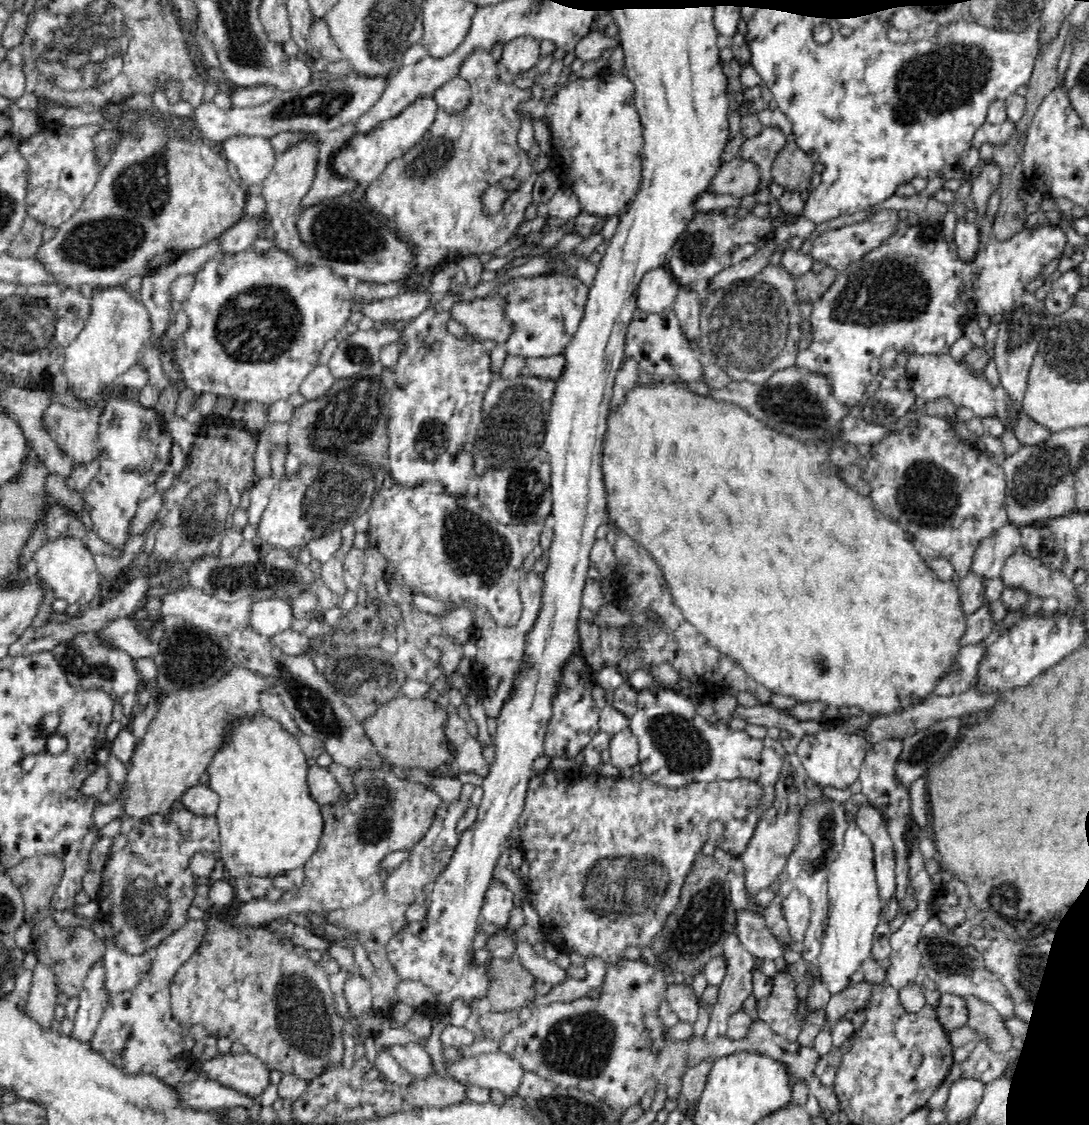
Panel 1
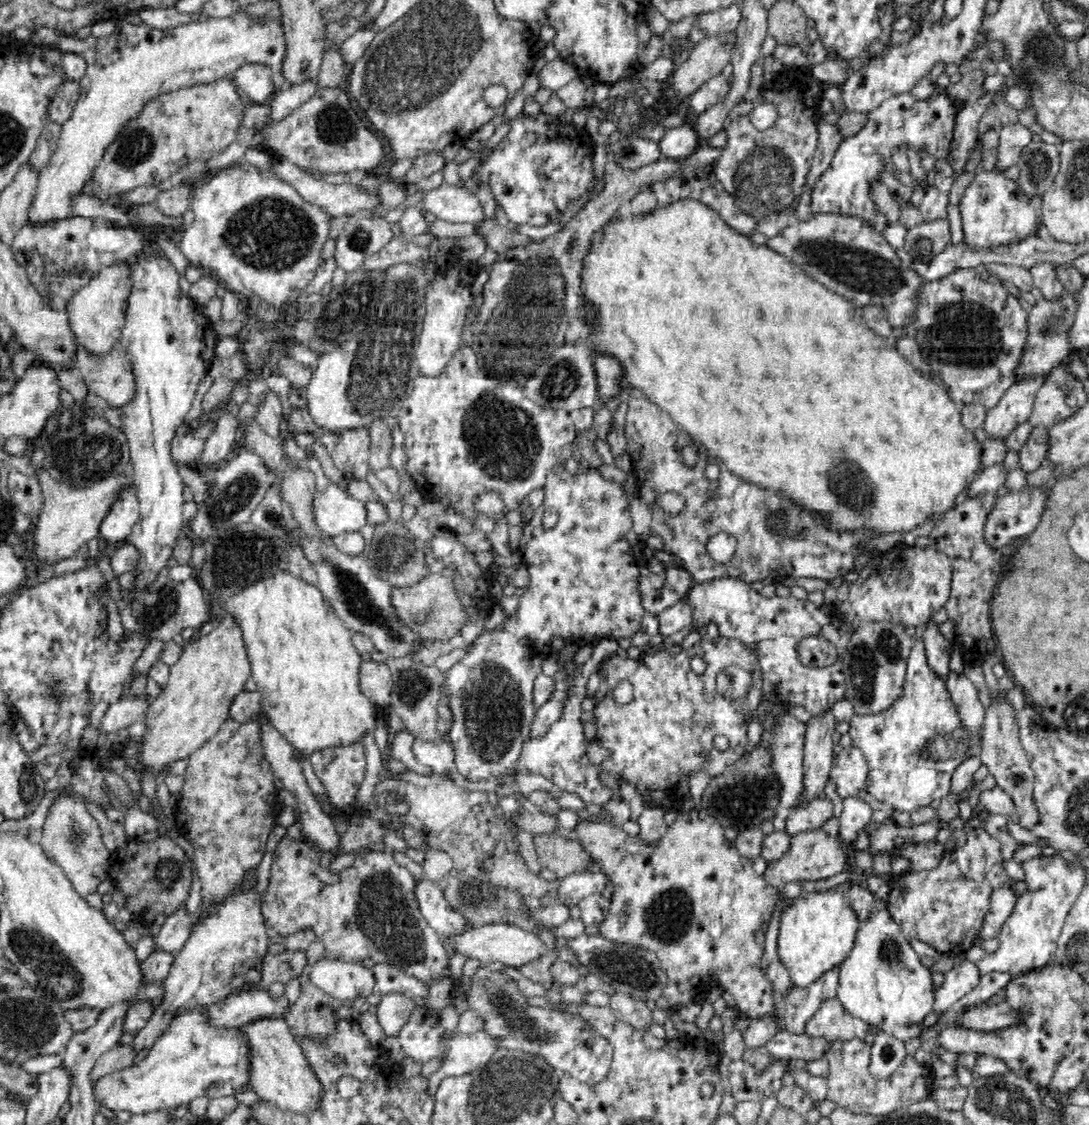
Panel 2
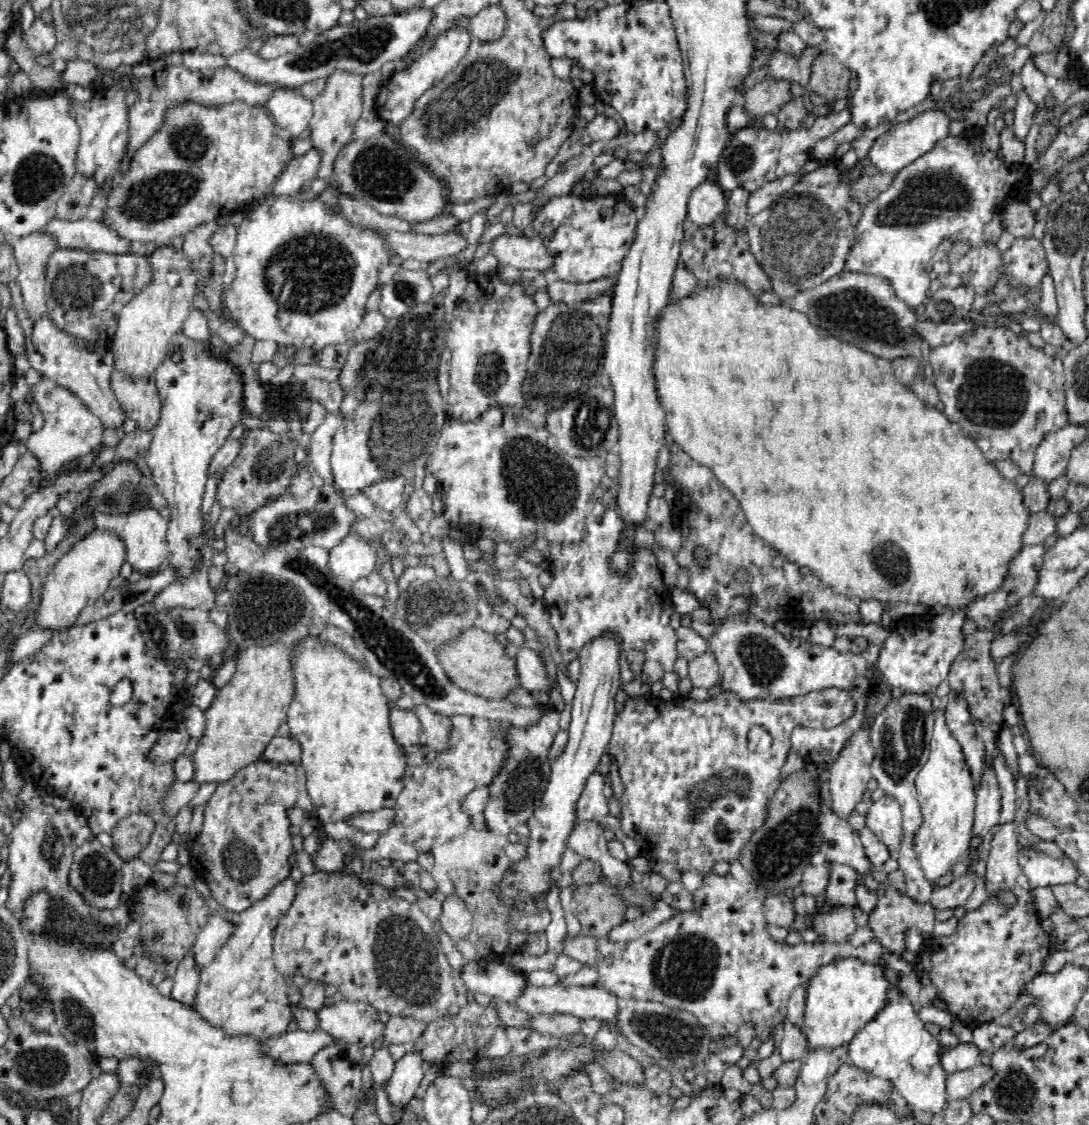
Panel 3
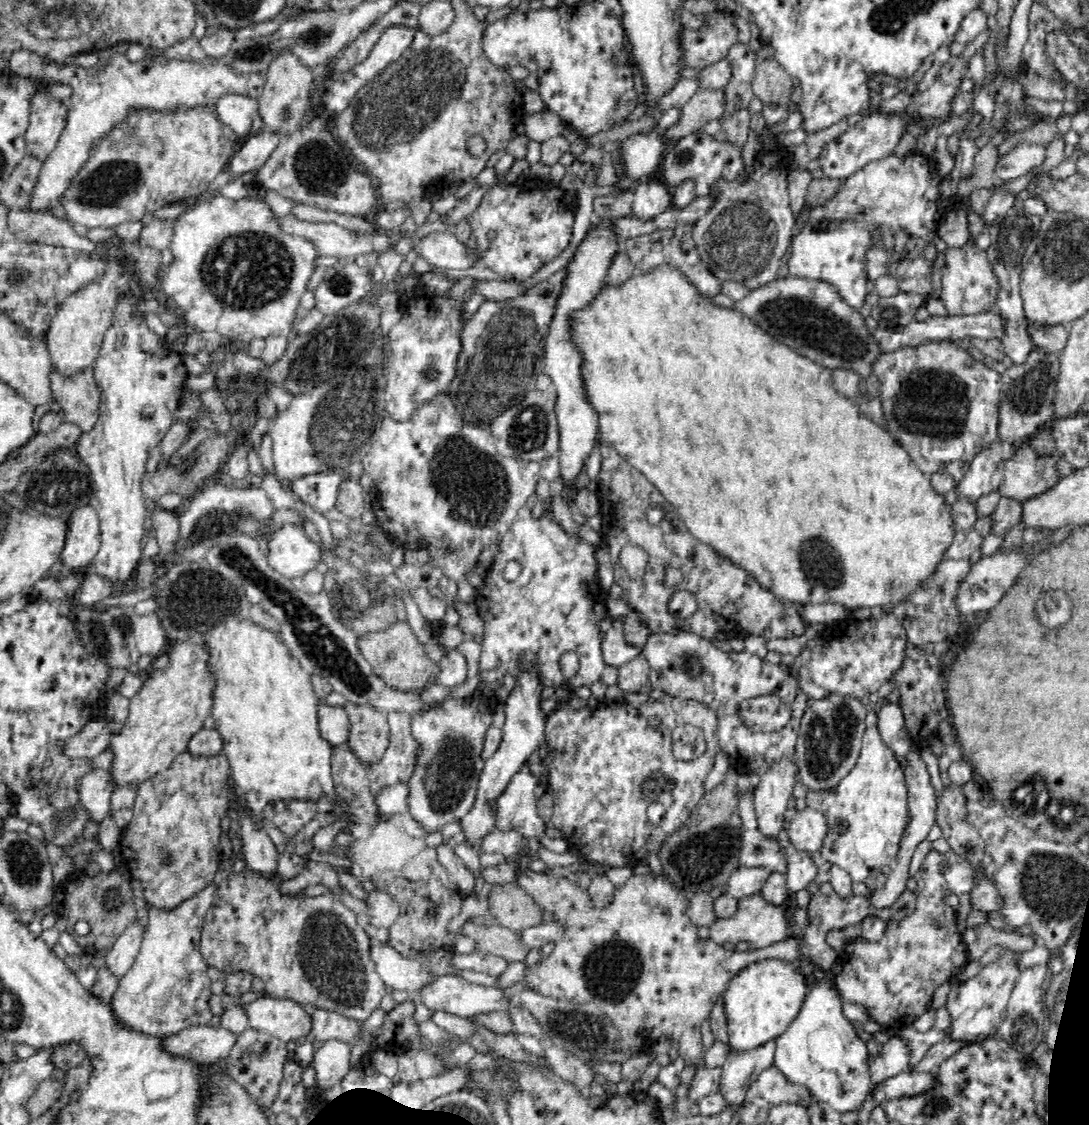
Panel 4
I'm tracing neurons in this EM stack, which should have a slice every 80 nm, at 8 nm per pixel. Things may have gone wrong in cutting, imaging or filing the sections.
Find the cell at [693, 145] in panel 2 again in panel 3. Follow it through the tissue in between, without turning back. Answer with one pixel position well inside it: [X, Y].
[708, 204]

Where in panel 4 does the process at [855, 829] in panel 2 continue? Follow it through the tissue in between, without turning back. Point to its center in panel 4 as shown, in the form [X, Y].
[801, 870]

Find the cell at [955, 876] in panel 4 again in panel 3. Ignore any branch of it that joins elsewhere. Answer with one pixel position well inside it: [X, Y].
[1045, 863]

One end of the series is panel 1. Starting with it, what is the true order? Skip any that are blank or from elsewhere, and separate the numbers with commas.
1, 3, 4, 2

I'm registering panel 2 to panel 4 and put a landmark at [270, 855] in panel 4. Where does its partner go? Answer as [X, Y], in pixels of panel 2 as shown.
[322, 814]

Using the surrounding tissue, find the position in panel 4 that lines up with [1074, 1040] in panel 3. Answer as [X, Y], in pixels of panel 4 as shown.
[997, 1051]

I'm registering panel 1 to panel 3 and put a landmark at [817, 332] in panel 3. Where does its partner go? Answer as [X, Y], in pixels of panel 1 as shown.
[758, 422]

